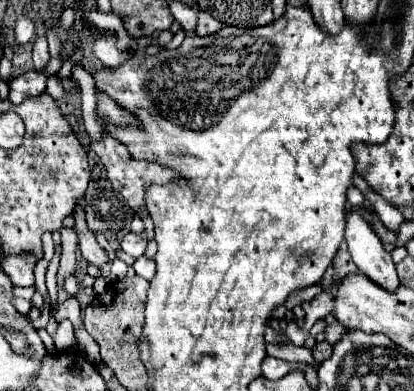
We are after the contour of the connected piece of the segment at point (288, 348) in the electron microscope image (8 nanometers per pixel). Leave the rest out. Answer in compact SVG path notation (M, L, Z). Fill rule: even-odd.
M284 343L284 345L266 345L266 353L284 361L304 361L304 363L312 363L314 367L318 367L318 363L312 357L312 351L308 347L298 347L294 343Z

